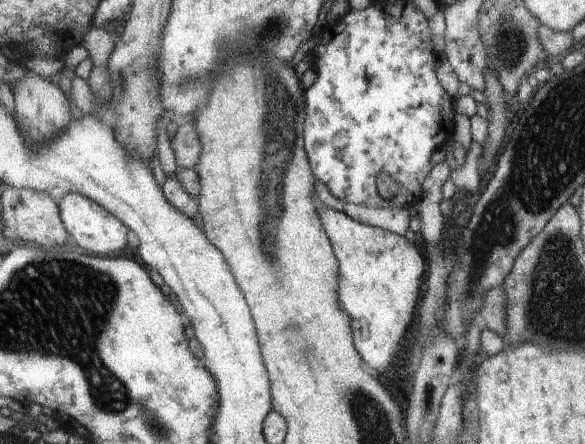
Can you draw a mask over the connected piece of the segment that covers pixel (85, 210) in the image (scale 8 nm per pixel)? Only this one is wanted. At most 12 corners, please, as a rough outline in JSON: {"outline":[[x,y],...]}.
{"outline":[[80,193],[58,207],[71,243],[100,256],[126,247],[128,227]]}

